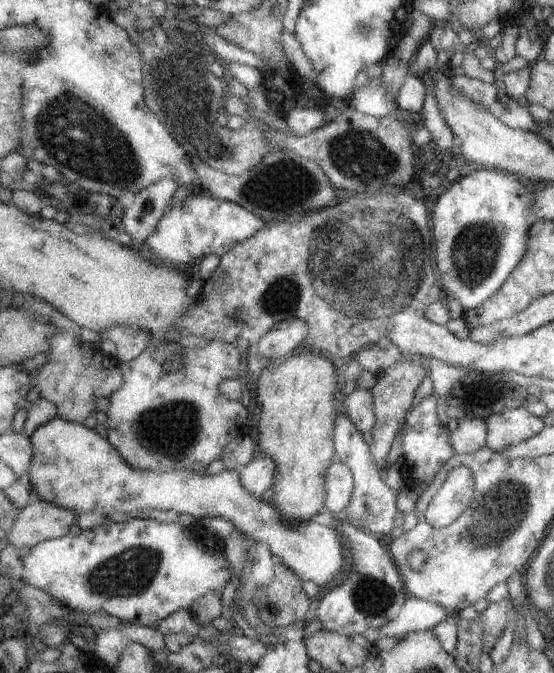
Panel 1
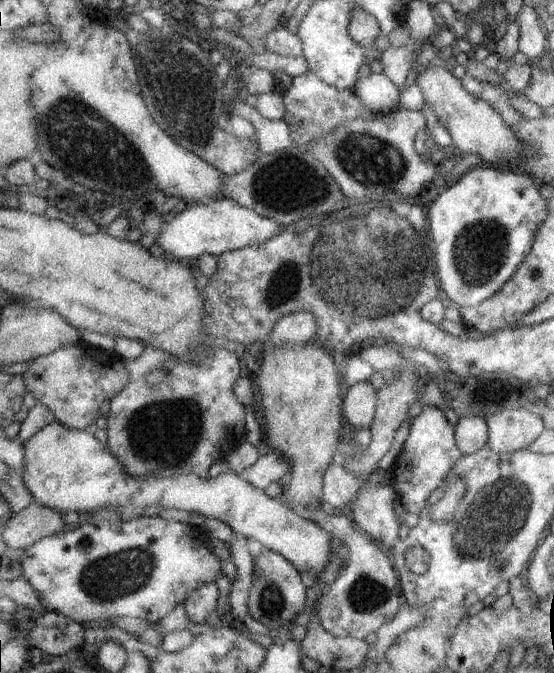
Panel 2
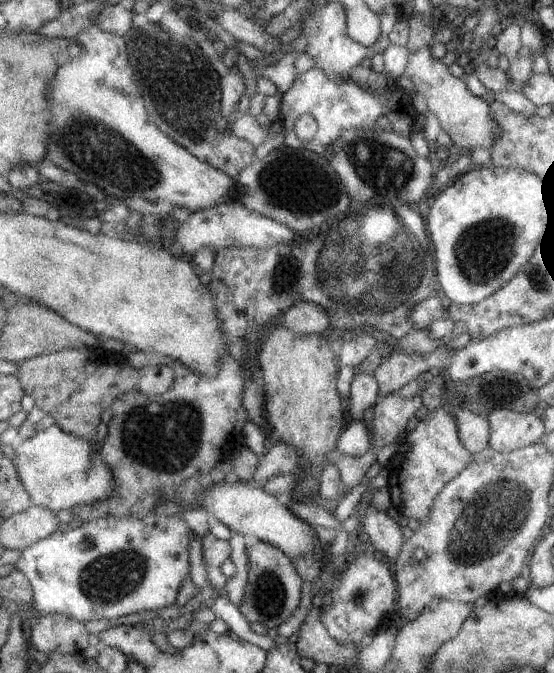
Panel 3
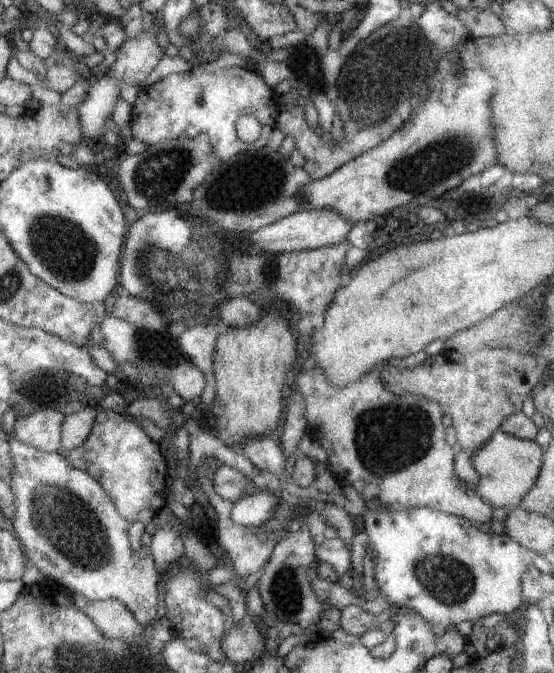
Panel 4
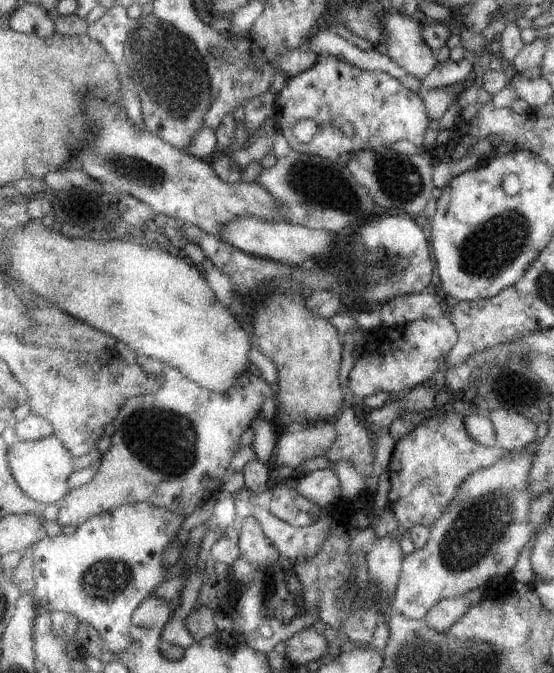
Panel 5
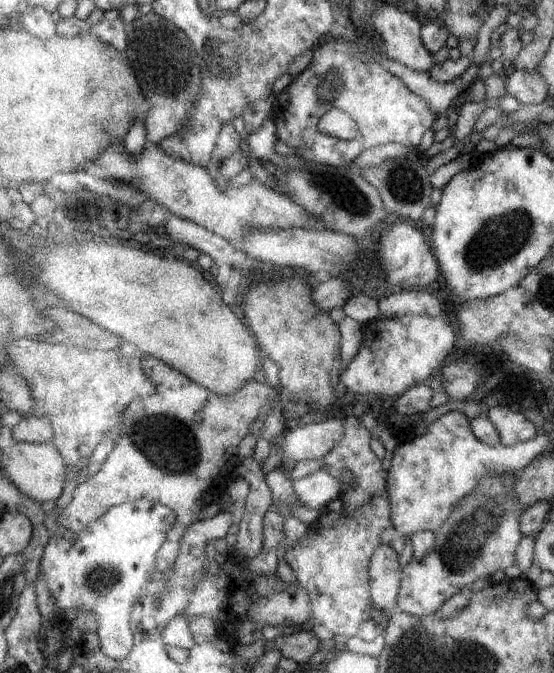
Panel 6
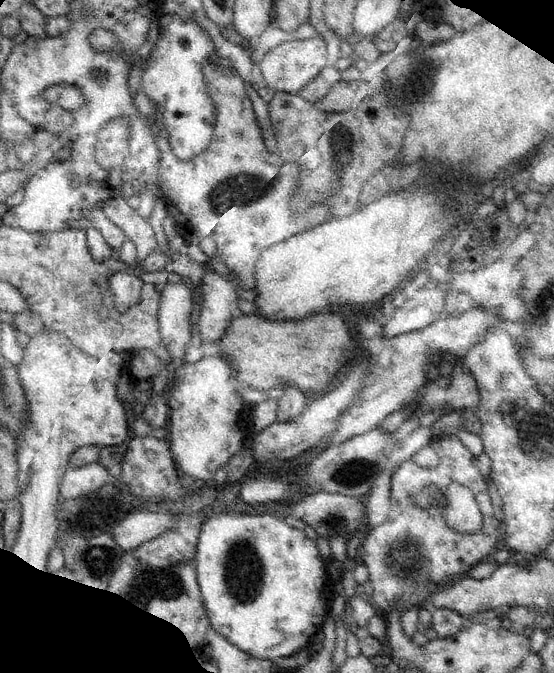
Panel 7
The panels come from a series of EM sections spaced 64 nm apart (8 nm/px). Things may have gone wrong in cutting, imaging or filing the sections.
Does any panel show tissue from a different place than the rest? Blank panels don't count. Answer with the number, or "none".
none

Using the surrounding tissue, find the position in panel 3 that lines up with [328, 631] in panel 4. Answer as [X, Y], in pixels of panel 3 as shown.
[225, 631]

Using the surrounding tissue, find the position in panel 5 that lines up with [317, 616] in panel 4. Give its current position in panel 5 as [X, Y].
[236, 616]

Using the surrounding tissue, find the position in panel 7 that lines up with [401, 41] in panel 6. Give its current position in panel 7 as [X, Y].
[463, 595]

